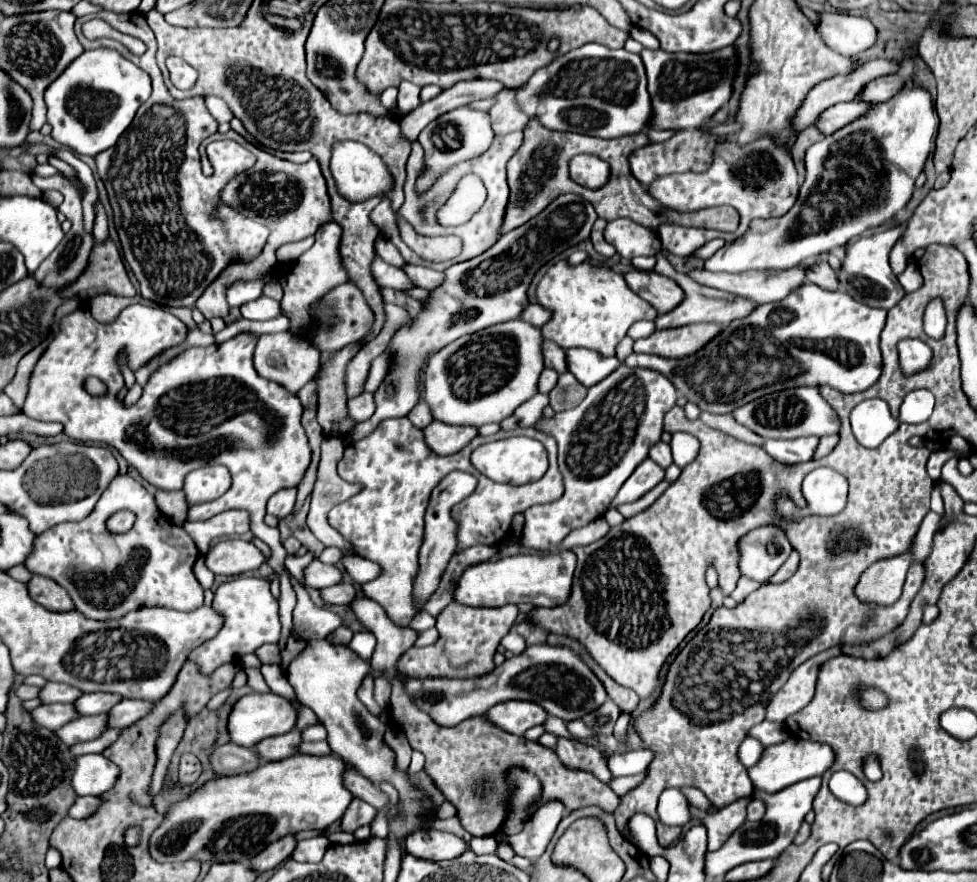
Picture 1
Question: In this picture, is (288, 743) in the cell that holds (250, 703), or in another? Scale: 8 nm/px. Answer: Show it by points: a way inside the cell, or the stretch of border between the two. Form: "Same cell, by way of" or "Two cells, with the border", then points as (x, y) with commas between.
Two cells, with the border (252, 748), (255, 744), (260, 743), (261, 740), (286, 734), (296, 729)

